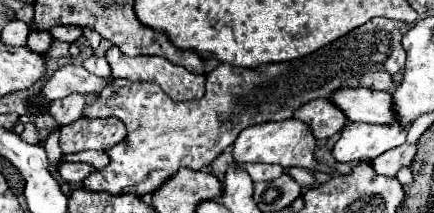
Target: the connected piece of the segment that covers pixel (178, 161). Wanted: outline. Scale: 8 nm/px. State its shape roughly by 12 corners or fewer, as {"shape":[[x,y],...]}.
{"shape":[[374,17],[302,59],[222,63],[206,95],[114,79],[84,117],[128,129],[84,189],[146,195],[250,125],[402,71]]}

